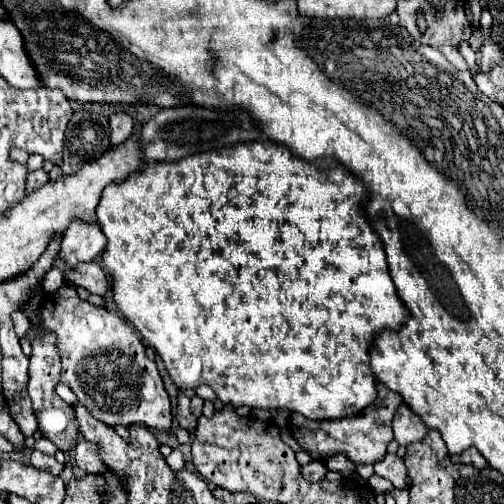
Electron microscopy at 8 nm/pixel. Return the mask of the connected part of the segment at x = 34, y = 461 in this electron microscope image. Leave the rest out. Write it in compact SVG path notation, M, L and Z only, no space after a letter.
M33 451L31 453L31 465L37 467L37 469L41 469L41 471L47 471L51 475L61 475L61 471L63 471L63 465L55 457L45 455L41 451Z

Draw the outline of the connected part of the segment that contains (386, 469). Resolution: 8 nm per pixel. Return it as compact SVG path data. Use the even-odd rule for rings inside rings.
M385 455L379 463L375 463L375 473L389 479L395 489L407 489L411 485L411 479L407 475L407 467L401 457L397 455Z

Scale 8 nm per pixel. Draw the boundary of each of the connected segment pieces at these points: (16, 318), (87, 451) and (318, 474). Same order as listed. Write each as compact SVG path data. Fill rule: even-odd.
M15 311L15 315L11 315L11 319L13 319L13 325L15 325L15 333L17 333L17 337L25 337L25 333L27 333L29 327L31 327L27 315L21 313L21 311Z
M83 439L75 445L75 463L85 473L105 473L107 471L107 467L103 467L99 457L95 455L95 447L91 447L91 443Z
M311 461L309 465L301 467L301 471L303 471L303 475L305 475L309 481L323 481L325 475L329 473L329 469L327 469L327 465L325 465L323 461Z

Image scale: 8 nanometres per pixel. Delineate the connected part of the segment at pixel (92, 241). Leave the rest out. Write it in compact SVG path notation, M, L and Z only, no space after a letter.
M73 219L71 227L65 231L61 241L61 257L69 267L79 261L93 261L101 255L107 239L97 223L83 223L83 219Z

